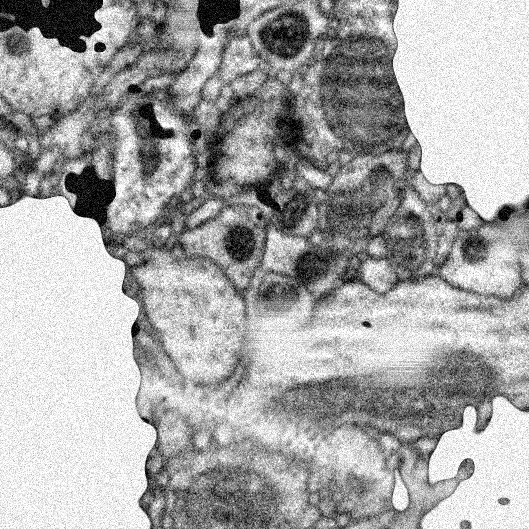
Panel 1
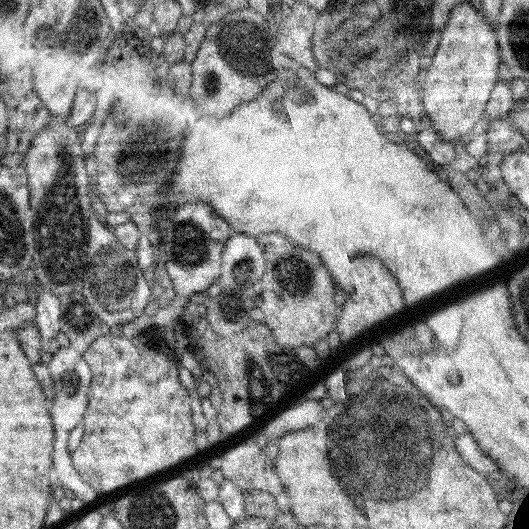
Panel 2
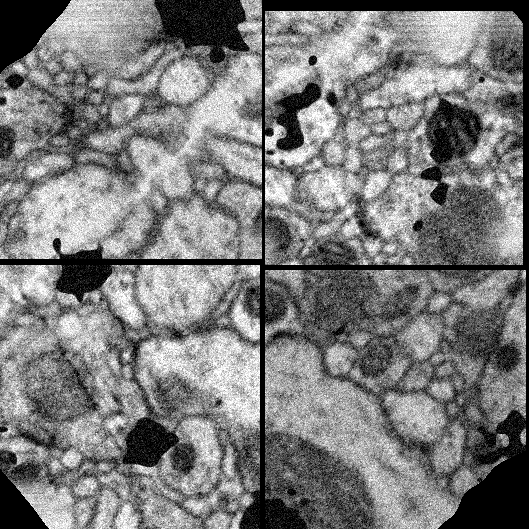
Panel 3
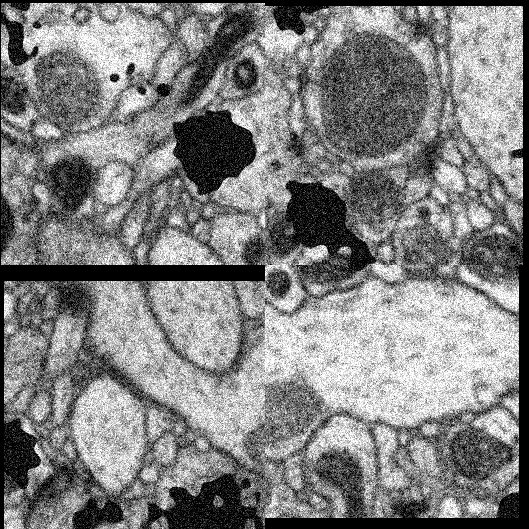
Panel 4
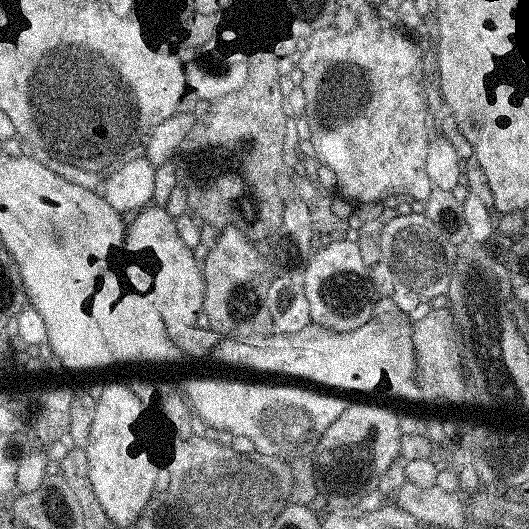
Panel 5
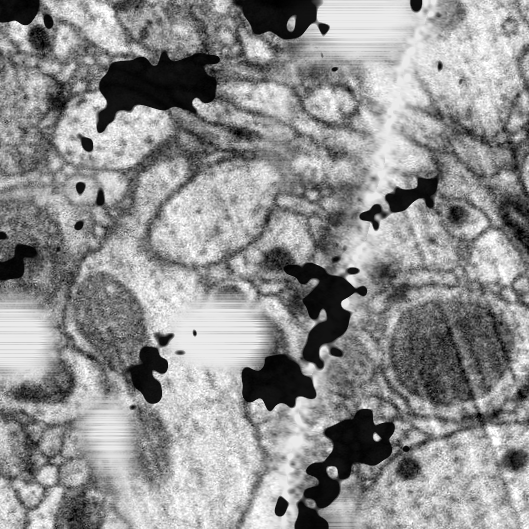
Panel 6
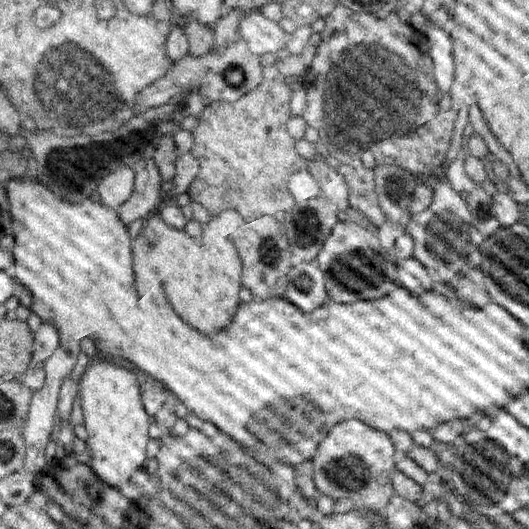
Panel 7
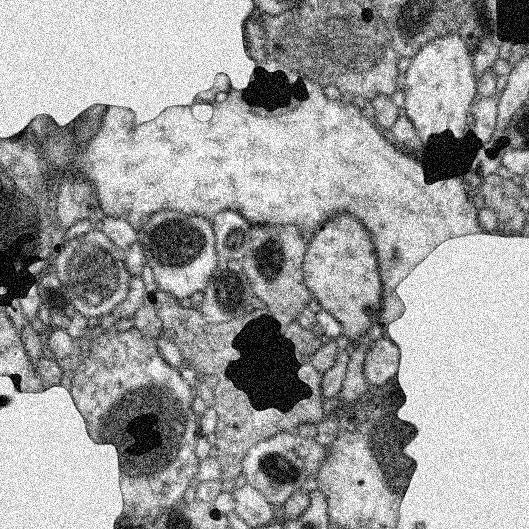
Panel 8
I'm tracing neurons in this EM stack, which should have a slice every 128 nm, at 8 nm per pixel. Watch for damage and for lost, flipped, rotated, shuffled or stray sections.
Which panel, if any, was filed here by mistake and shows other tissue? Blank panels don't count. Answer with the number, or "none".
none

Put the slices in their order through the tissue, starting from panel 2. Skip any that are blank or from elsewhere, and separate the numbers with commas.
2, 5, 8, 7, 4, 6, 1, 3

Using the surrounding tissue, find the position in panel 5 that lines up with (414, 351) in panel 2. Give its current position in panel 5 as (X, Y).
(70, 197)

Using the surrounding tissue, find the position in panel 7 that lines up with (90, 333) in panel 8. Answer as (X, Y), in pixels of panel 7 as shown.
(445, 176)

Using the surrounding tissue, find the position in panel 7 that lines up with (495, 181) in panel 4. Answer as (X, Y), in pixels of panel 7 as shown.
(515, 177)

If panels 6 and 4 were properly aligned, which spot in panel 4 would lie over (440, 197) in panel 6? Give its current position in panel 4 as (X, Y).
(223, 89)

